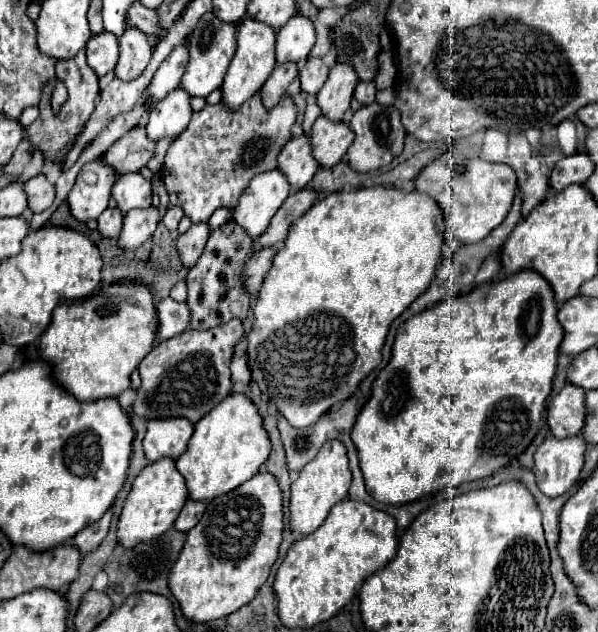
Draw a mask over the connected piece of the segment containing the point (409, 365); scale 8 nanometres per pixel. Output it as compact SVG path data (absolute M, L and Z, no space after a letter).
M529 269L513 273L511 277L499 281L499 283L491 281L491 283L477 285L467 295L439 303L439 305L425 309L425 311L413 315L411 319L407 319L397 331L397 339L393 345L393 357L391 357L389 365L377 375L377 379L373 383L371 399L361 409L359 419L355 421L355 429L353 429L353 443L359 453L359 463L361 463L361 471L365 477L367 493L371 493L371 497L375 497L381 503L405 505L405 503L411 503L423 495L431 495L441 489L453 489L467 481L491 477L495 471L507 467L513 459L517 459L529 447L529 443L537 435L537 427L539 427L539 423L543 419L543 411L545 411L545 401L551 393L551 381L553 381L553 375L557 369L557 353L559 353L561 341L563 341L563 329L557 321L557 303L553 299L553 291L539 273L529 271Z

